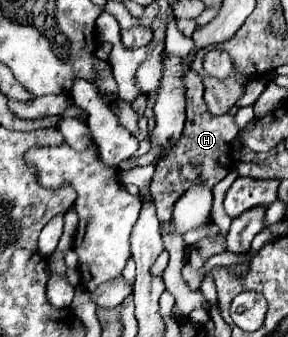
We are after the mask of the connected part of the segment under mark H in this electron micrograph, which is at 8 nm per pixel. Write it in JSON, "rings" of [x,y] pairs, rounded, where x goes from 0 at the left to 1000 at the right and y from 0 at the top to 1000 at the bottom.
{"rings":[[[667,202],[646,208],[632,243],[646,261],[646,368],[639,368],[625,415],[604,433],[590,433],[576,445],[576,457],[556,469],[556,481],[542,487],[542,510],[535,510],[535,528],[521,546],[528,593],[535,593],[556,659],[590,653],[604,599],[667,546],[743,552],[799,510],[806,487],[771,481],[771,475],[778,475],[778,463],[792,463],[799,421],[826,404],[826,374],[813,362],[813,344],[778,338],[778,344],[736,350],[736,338],[722,338],[722,320],[708,315],[708,297],[701,297],[708,249],[701,249],[701,231],[688,226],[681,208],[667,208]]]}

